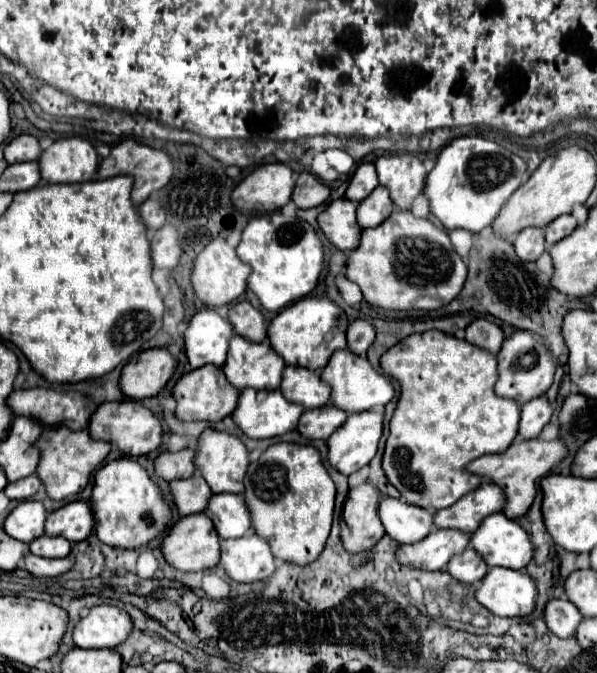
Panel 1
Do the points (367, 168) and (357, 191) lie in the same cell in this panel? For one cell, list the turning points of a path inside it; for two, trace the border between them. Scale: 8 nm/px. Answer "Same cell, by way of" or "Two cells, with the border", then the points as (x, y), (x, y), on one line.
Same cell, by way of (355, 185)

